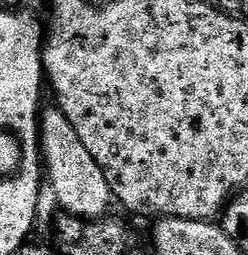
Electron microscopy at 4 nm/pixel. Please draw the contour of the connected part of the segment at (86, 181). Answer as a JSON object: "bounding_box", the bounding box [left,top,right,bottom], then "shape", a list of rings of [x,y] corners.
{"bounding_box":[38,108,112,220],"shape":[[[57,108],[43,109],[38,124],[38,145],[44,167],[44,178],[52,186],[59,197],[60,207],[65,213],[76,218],[102,220],[107,217],[106,209],[112,206],[112,195],[108,180],[104,180],[104,172],[100,172],[100,164],[92,160],[92,152],[84,148],[76,128]]]}

